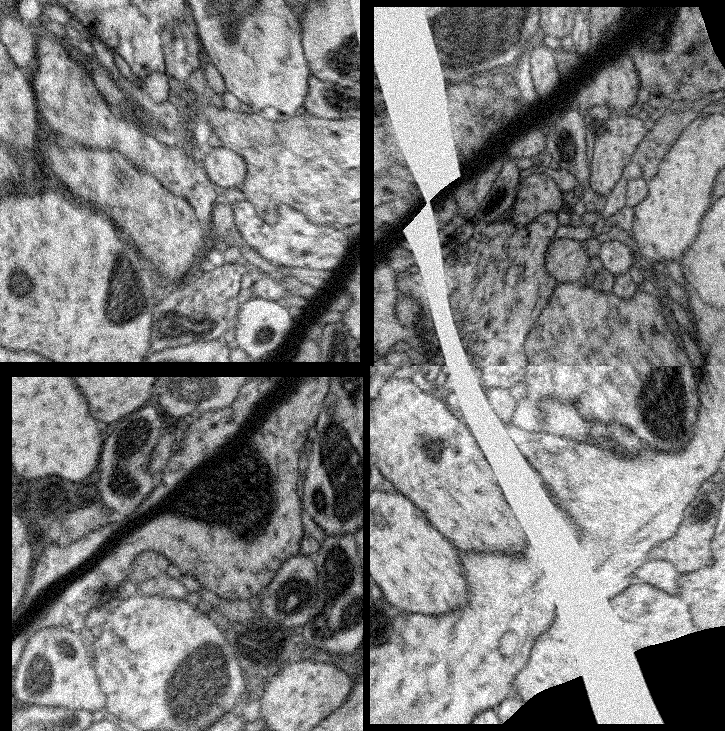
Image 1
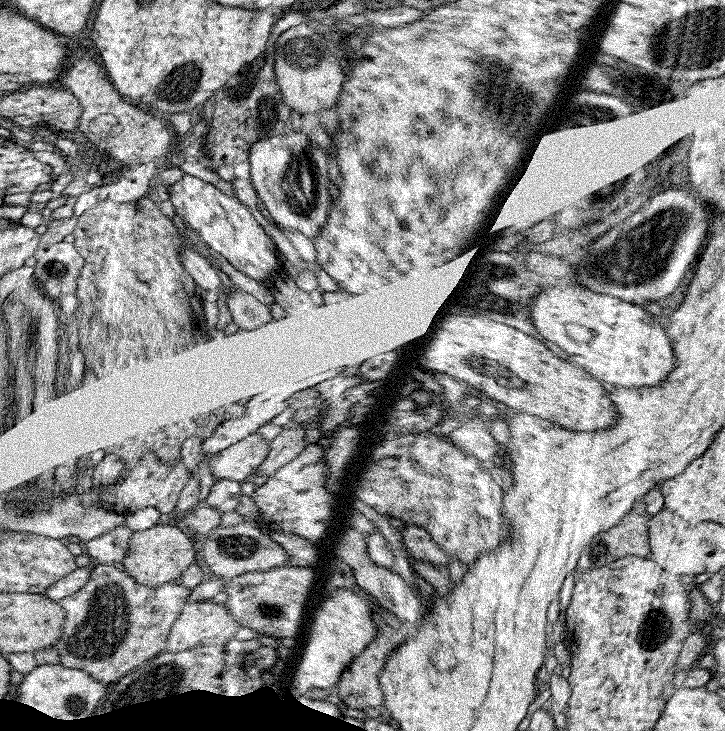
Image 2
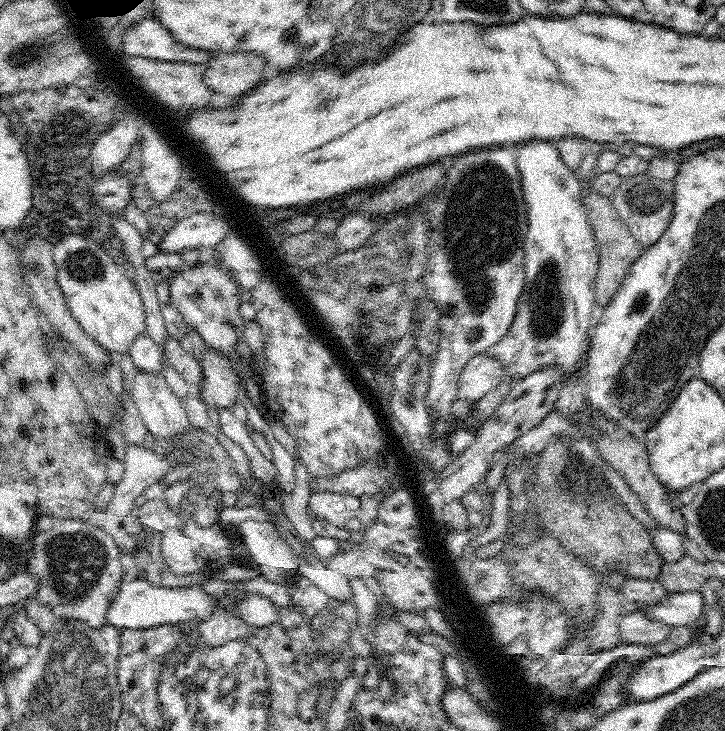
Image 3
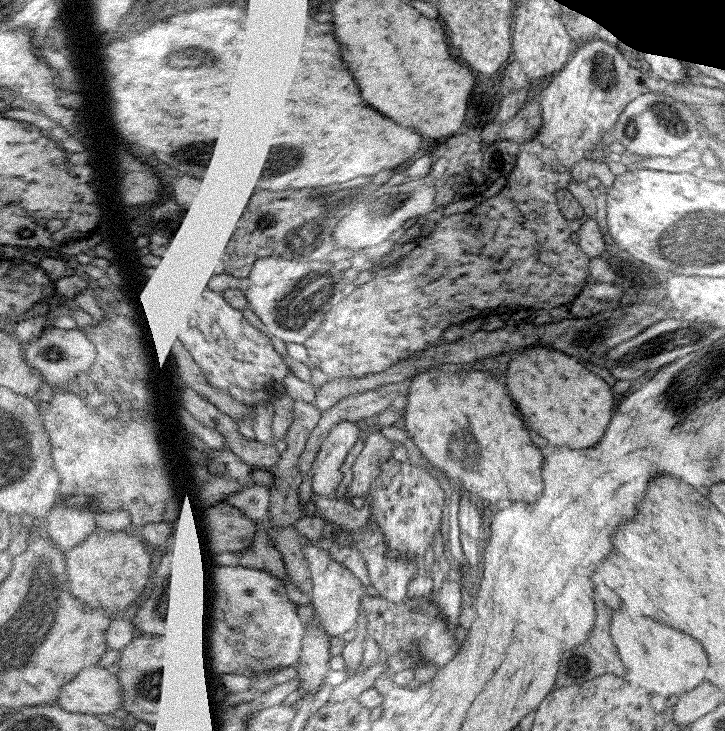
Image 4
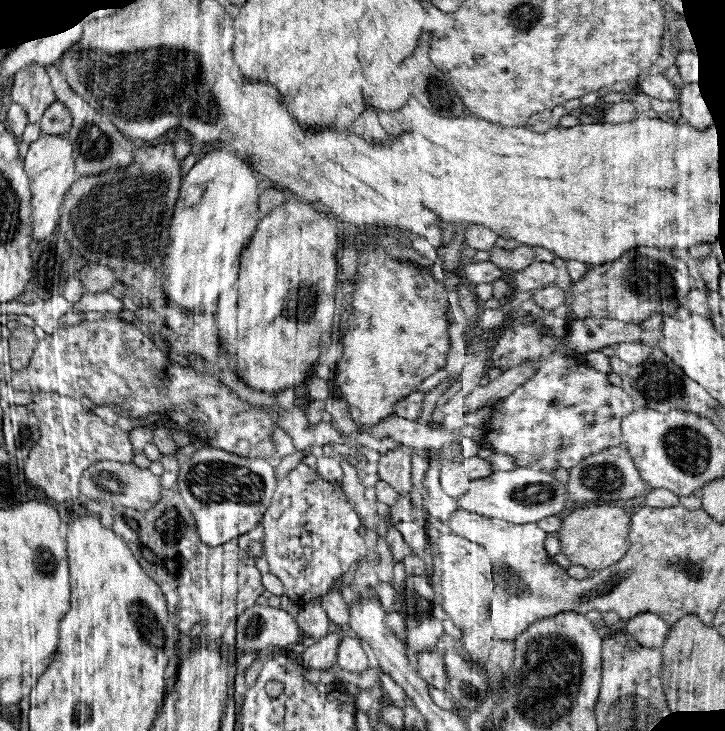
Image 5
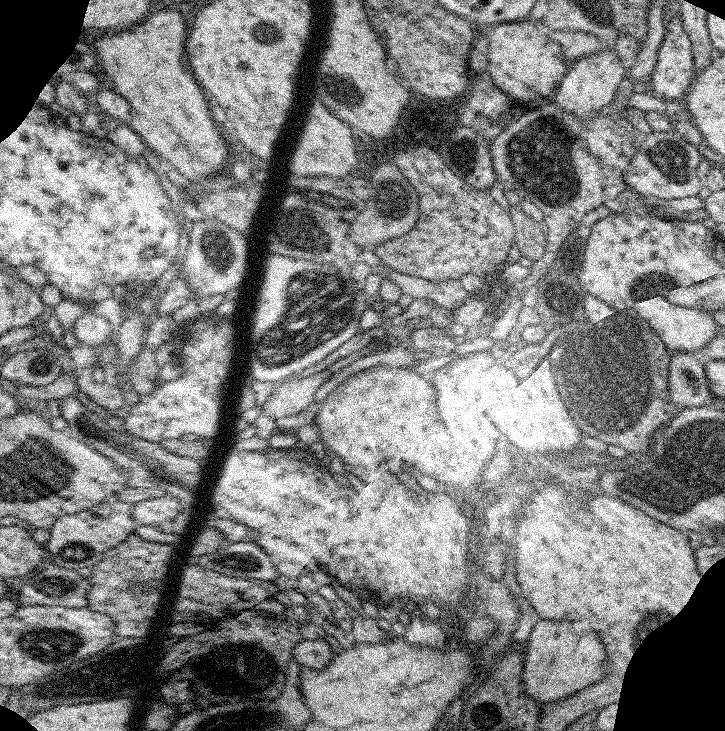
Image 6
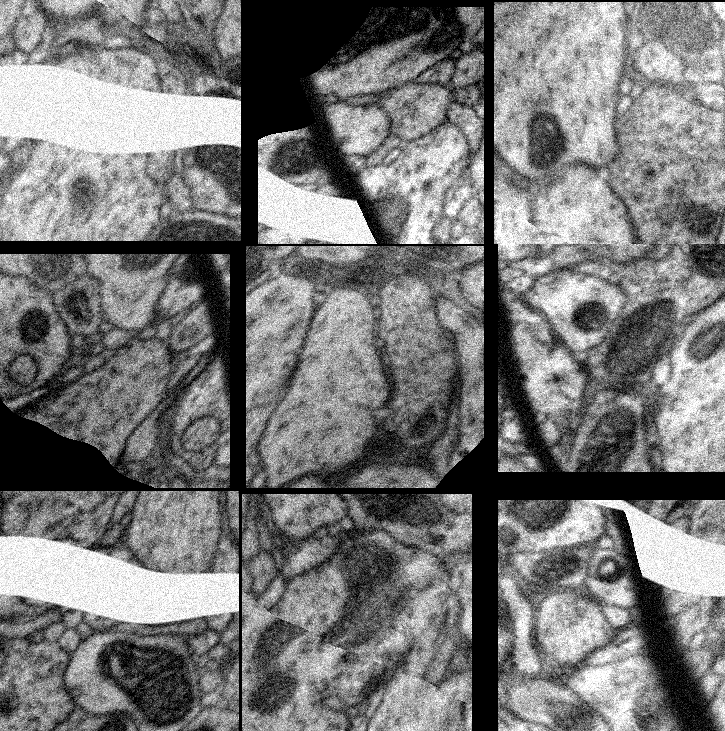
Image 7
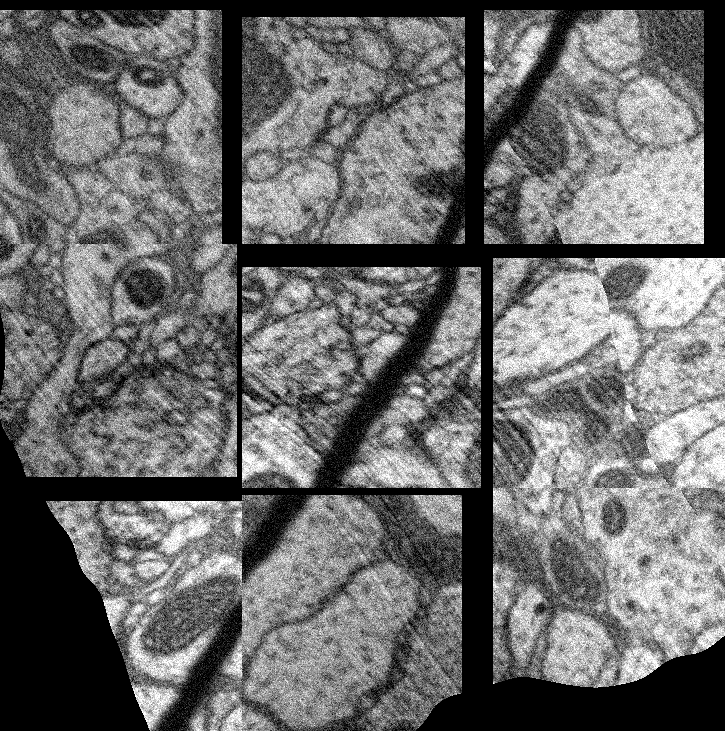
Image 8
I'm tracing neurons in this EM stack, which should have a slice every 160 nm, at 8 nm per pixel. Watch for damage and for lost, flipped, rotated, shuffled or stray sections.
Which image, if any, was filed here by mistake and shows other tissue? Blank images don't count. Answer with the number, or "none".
3

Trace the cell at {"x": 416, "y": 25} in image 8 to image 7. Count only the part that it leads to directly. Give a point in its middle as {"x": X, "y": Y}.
{"x": 469, "y": 68}

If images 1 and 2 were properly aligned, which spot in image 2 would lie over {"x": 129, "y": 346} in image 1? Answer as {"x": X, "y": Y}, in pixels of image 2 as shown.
{"x": 222, "y": 74}

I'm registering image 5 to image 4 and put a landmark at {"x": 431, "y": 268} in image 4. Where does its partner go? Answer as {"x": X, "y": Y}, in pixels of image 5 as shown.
{"x": 158, "y": 408}

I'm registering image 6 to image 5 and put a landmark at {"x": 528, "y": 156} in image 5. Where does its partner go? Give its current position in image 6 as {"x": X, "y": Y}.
{"x": 402, "y": 729}

